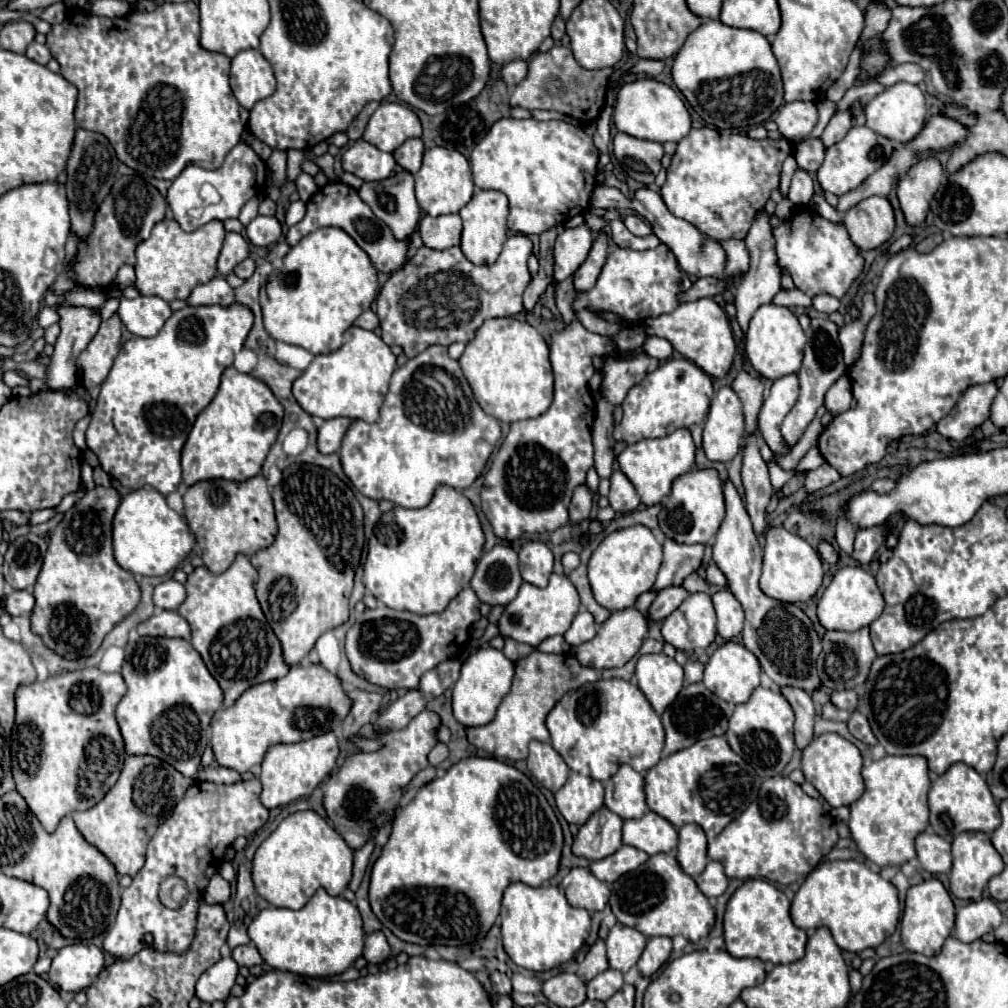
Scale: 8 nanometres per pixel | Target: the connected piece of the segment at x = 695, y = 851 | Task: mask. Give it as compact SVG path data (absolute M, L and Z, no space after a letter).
M683 825L679 829L679 845L677 845L677 861L681 869L695 877L707 867L707 839L701 827Z

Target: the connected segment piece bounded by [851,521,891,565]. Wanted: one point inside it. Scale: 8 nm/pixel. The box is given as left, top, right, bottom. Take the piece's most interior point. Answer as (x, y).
(867, 541)

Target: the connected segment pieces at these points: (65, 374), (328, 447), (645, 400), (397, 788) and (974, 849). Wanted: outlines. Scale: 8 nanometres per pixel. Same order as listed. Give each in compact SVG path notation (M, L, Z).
M47 289L47 293L45 293L45 305L57 309L59 325L61 325L61 333L59 333L57 343L55 343L55 353L51 355L51 363L47 367L47 385L51 389L63 389L63 387L75 387L77 385L75 361L77 361L79 353L89 345L89 341L93 339L93 335L97 333L97 329L101 325L101 315L99 315L97 309L93 309L93 307L77 307L77 305L65 303L65 297L67 297L67 293L57 295L51 289Z
M337 417L337 419L325 421L317 431L319 453L323 453L323 455L337 453L341 447L341 439L343 439L349 425L351 425L351 419L347 419L347 417Z
M667 359L653 373L649 373L637 387L633 387L625 399L623 419L615 427L613 437L625 443L637 443L641 439L657 439L671 435L677 429L691 427L705 421L709 403L713 397L713 385L705 371L687 359Z
M421 711L411 723L401 731L389 731L381 735L385 747L377 753L357 753L347 759L347 763L331 775L323 785L323 805L337 833L347 841L351 849L365 845L373 827L379 827L397 805L403 787L421 771L427 763L427 753L437 743L435 729L439 727L439 717L431 711Z
M961 833L953 839L953 869L949 873L951 893L959 899L981 899L987 881L1003 871L1001 855L997 855L987 833Z

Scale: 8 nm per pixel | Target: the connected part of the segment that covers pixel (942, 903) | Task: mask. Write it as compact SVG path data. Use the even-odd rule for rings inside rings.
M935 877L925 879L917 885L911 885L907 891L905 909L901 917L901 941L905 949L933 957L941 951L943 941L949 937L949 931L953 929L953 921L955 921L955 907L949 891Z

